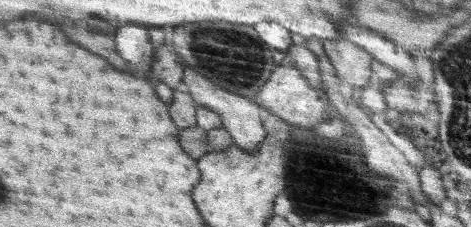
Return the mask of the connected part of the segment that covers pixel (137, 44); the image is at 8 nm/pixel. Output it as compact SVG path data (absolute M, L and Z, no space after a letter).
M124 25L118 30L115 38L119 53L125 61L131 63L131 67L141 72L150 70L155 47L150 42L146 26Z

